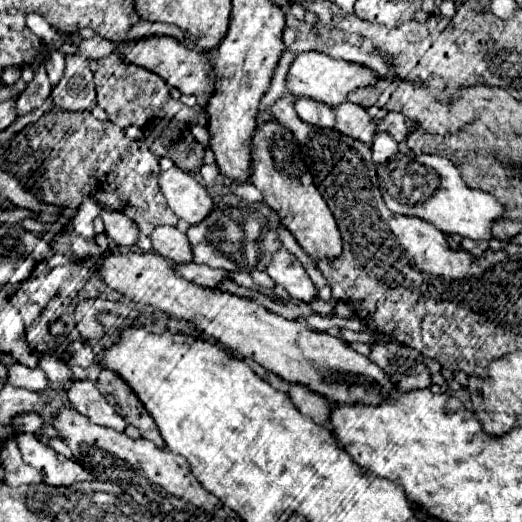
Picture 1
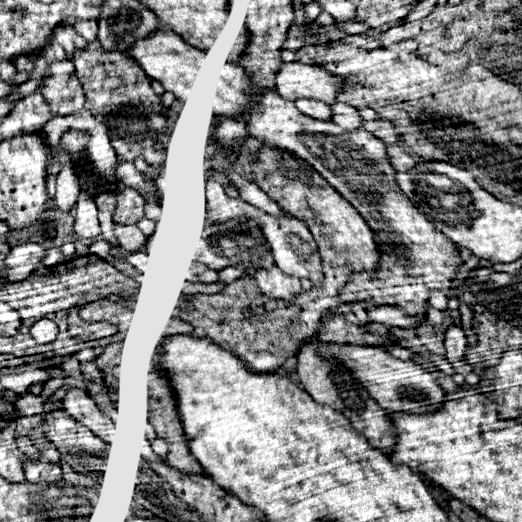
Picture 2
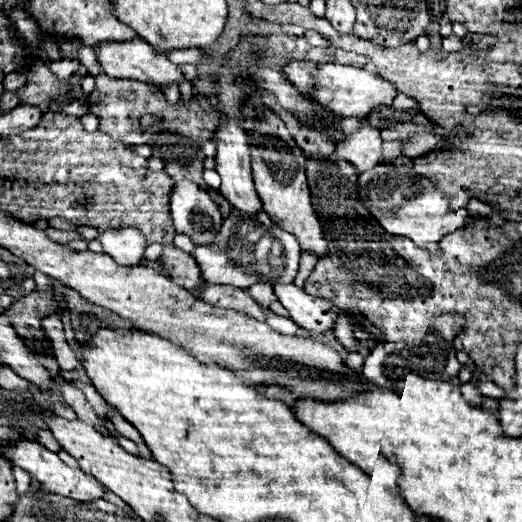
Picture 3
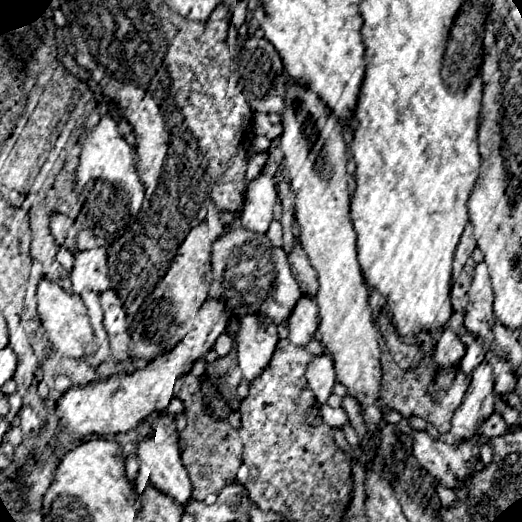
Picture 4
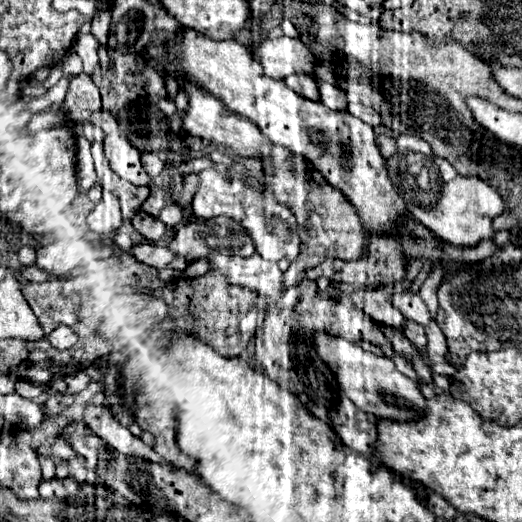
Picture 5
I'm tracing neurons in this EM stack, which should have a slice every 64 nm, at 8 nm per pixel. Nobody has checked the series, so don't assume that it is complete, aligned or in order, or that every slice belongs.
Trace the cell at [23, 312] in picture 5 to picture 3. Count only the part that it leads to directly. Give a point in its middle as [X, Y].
[16, 354]

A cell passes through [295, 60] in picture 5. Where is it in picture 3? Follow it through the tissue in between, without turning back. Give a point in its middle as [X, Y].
[348, 91]

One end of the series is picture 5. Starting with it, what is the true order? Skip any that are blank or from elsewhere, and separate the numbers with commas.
5, 2, 1, 4, 3

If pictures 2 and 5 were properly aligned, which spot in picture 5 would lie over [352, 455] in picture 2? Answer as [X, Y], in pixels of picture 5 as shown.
[321, 454]

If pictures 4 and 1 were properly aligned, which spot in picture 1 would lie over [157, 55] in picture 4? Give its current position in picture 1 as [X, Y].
[495, 310]

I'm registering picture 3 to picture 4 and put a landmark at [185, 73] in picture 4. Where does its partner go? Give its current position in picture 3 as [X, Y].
[476, 303]

